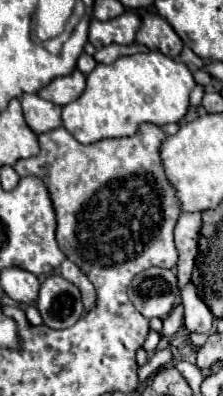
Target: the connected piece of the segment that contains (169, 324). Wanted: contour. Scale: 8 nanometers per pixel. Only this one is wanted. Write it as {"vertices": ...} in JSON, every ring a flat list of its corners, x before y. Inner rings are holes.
{"vertices":[[177,304,177,306,171,310,171,314,163,320,161,336,173,336,173,334,179,330,181,324,183,324,183,306]]}

